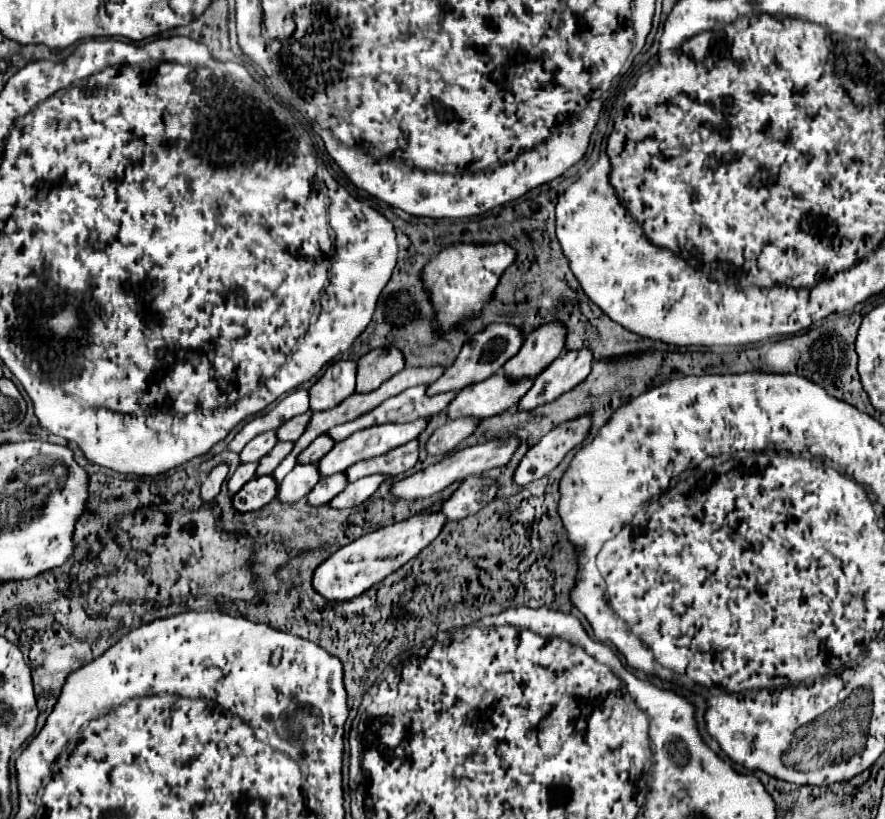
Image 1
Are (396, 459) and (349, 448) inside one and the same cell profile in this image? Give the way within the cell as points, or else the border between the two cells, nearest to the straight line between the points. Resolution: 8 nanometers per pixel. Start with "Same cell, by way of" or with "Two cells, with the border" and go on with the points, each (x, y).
Two cells, with the border (346, 472), (346, 469), (364, 459), (383, 455), (396, 447), (400, 447), (400, 445), (405, 445), (418, 438)

